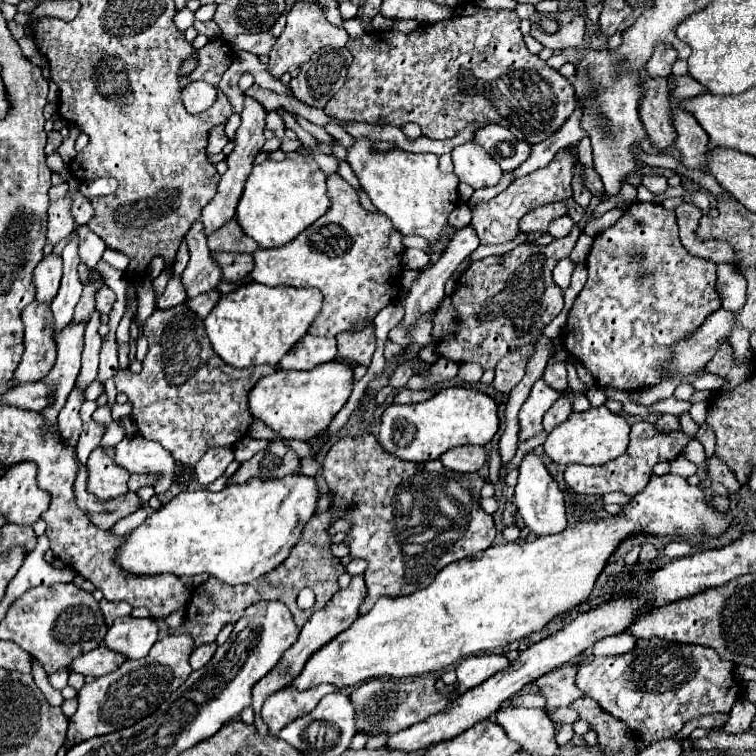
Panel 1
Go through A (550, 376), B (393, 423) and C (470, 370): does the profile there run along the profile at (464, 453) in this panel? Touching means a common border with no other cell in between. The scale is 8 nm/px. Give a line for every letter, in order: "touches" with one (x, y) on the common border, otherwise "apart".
A: apart
B: touches (457, 446)
C: apart

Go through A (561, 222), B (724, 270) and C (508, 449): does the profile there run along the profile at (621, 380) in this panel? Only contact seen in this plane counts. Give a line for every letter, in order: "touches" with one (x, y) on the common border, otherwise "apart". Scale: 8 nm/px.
A: apart
B: touches (716, 287)
C: apart

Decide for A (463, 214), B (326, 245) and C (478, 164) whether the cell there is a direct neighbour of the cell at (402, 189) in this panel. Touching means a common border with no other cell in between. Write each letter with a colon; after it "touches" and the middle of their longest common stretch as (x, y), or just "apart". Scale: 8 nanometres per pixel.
A: touches (448, 217)
B: touches (391, 221)
C: touches (456, 176)

